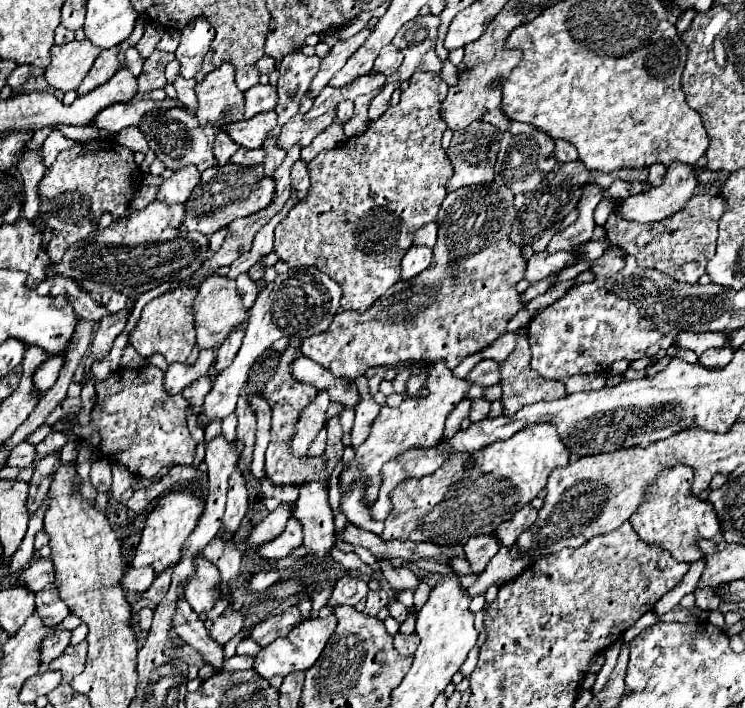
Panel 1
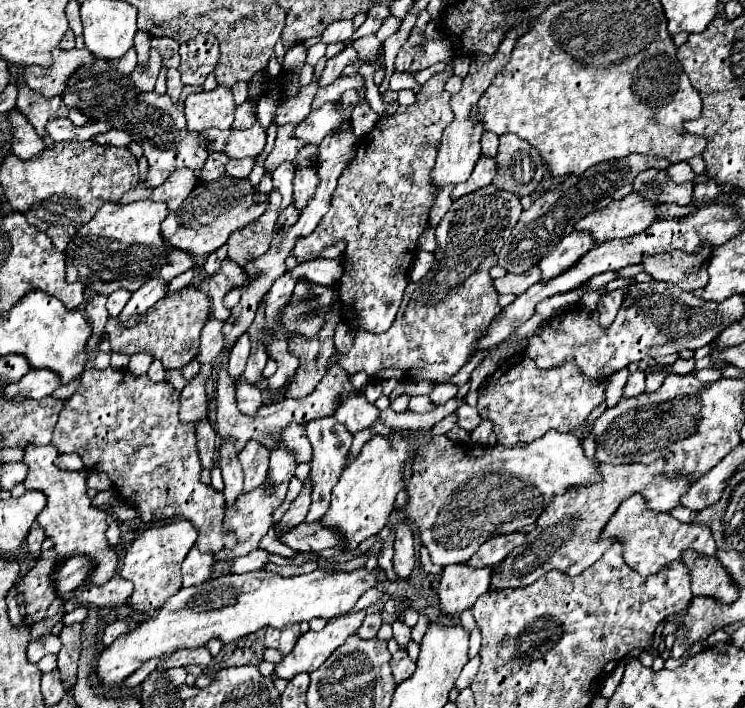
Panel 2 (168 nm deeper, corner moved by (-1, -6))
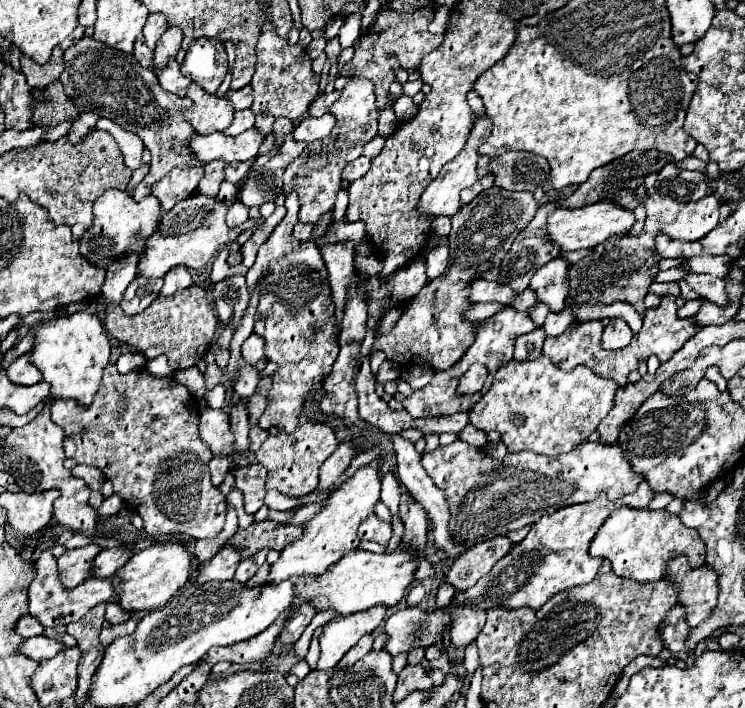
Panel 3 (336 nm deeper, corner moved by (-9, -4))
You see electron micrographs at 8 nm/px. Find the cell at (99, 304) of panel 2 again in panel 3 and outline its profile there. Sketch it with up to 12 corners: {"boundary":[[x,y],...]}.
{"boundary":[[139,255],[113,261],[101,289],[111,303],[121,301],[137,275]]}

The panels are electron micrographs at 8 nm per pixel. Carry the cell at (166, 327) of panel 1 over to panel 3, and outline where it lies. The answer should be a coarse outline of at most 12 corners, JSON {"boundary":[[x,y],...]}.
{"boundary":[[191,285],[127,317],[105,311],[119,343],[171,369],[197,365],[217,331],[207,291]]}

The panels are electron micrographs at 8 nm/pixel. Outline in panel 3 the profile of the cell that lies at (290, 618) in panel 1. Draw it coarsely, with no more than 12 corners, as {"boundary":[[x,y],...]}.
{"boundary":[[313,605],[301,607],[283,631],[281,641],[287,645],[297,643],[305,627],[315,617]]}

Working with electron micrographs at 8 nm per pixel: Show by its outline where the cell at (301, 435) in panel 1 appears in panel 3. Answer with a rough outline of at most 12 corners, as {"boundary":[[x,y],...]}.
{"boundary":[[225,547],[201,567],[195,585],[233,579],[239,551]]}

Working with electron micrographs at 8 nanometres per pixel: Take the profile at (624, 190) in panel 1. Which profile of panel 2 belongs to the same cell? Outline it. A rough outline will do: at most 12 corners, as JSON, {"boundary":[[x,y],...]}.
{"boundary":[[641,171],[633,189],[651,201],[689,205],[691,183],[677,185],[665,171]]}

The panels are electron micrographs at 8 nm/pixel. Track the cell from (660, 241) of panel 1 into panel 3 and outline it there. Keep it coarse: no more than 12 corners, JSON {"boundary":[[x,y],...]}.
{"boundary":[[687,275],[693,291],[727,307],[725,281],[713,275]]}

